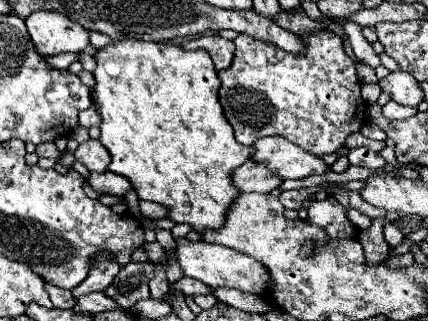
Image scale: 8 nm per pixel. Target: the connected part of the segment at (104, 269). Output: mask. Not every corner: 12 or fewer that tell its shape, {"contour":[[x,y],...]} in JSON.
{"contour":[[100,253],[92,273],[72,295],[108,289],[120,265],[112,265],[108,257]]}

